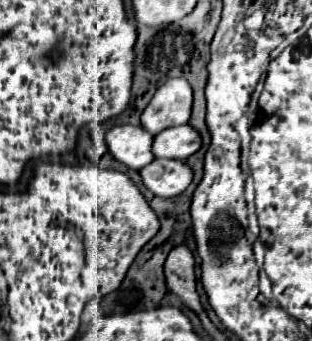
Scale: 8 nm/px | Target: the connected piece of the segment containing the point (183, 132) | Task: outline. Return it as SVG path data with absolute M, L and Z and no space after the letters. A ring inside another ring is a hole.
M179 125L179 127L169 127L167 131L161 131L159 135L155 135L153 153L155 157L187 159L193 153L197 153L201 145L203 145L203 139L197 129L193 129L191 125Z

